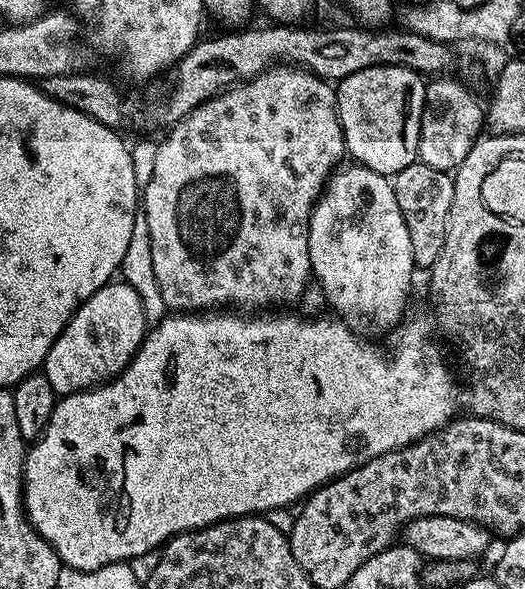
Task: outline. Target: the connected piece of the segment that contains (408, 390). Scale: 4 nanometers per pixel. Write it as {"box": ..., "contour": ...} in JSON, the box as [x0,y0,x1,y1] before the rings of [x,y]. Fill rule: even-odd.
{"box":[24,311,458,573],"contour":[[[193,311],[190,313],[173,312],[166,315],[162,320],[155,322],[154,327],[147,330],[144,341],[140,344],[139,351],[133,355],[132,362],[123,369],[111,381],[105,381],[103,385],[97,385],[91,389],[84,389],[81,393],[69,393],[61,396],[57,400],[54,411],[50,415],[50,423],[46,423],[43,433],[31,442],[30,448],[27,450],[24,459],[24,511],[28,518],[28,522],[35,527],[38,535],[42,535],[42,539],[46,539],[46,543],[50,543],[55,549],[56,554],[60,557],[61,562],[65,566],[77,569],[84,573],[94,571],[96,568],[104,567],[107,564],[118,563],[119,561],[129,562],[133,557],[142,555],[143,552],[159,550],[161,546],[177,537],[180,533],[191,533],[193,529],[205,529],[208,525],[213,525],[219,521],[229,521],[232,517],[251,517],[253,515],[271,514],[271,509],[284,509],[287,505],[295,506],[297,503],[303,502],[305,498],[316,492],[321,485],[327,485],[333,481],[335,477],[342,477],[349,473],[357,465],[365,465],[370,459],[374,459],[378,455],[382,455],[386,451],[394,451],[406,447],[410,442],[417,441],[419,437],[424,437],[427,433],[433,433],[435,429],[441,429],[453,420],[454,414],[458,409],[458,385],[452,382],[452,373],[448,370],[448,365],[444,362],[444,357],[440,354],[440,349],[436,346],[436,341],[432,338],[433,326],[427,325],[424,321],[411,321],[405,319],[391,330],[388,345],[388,353],[380,345],[371,345],[364,337],[359,337],[354,330],[351,329],[347,320],[341,319],[339,316],[320,317],[324,315],[316,315],[313,321],[307,321],[304,317],[287,317],[284,311],[264,311],[261,317],[243,317],[240,311]]]}

